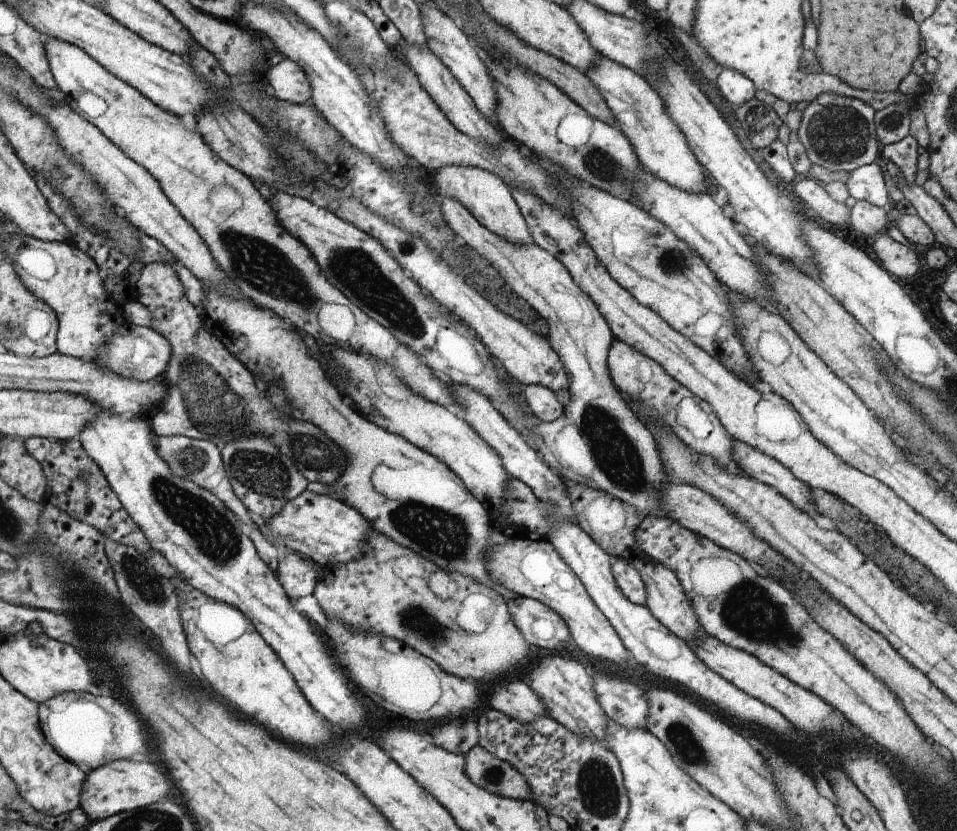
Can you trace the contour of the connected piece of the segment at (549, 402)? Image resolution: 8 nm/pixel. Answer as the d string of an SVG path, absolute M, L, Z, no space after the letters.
M527 385L523 394L527 406L540 420L552 422L563 415L564 408L553 390L542 385Z

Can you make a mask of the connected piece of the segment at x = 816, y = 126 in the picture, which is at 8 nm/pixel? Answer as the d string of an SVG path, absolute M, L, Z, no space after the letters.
M822 93L803 111L796 133L808 158L828 170L846 172L873 163L880 156L880 142L875 133L875 110L865 102L836 93Z

